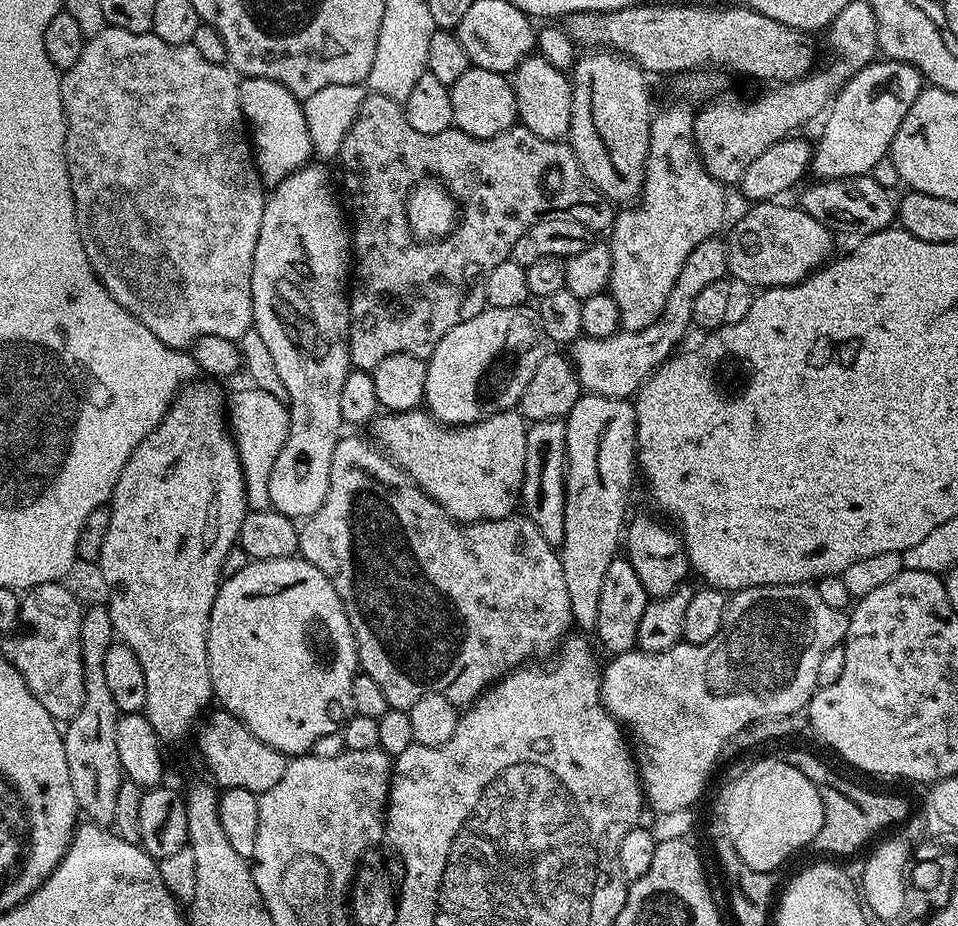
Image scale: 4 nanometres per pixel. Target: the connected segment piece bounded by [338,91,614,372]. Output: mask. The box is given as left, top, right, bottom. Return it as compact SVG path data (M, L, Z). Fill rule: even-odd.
M369 91L363 102L358 106L358 114L342 142L338 157L340 168L344 171L344 188L348 191L349 202L352 203L352 212L350 208L350 235L354 253L354 287L351 289L348 302L348 358L351 367L361 372L371 372L374 366L378 366L378 362L382 362L382 358L390 358L390 354L414 354L425 358L431 356L434 345L450 330L454 330L454 326L458 326L458 322L466 322L484 311L488 299L480 279L487 276L490 270L494 270L494 266L498 266L498 262L509 259L514 242L518 242L518 238L522 238L522 234L526 230L530 230L530 226L534 226L544 217L579 216L582 217L585 224L590 226L593 233L607 233L611 229L614 219L613 201L605 198L584 177L584 171L578 162L576 153L577 149L575 147L571 148L568 142L538 138L538 134L534 134L529 128L523 126L510 127L502 134L491 136L485 140L474 138L455 126L442 130L442 134L422 134L420 131L414 130L414 126L410 126L410 122L406 122L404 106L401 101L392 100L388 96ZM432 177L443 184L452 195L453 200L456 201L458 219L455 228L447 236L439 240L421 242L413 234L411 226L408 225L408 195L414 191L418 184Z

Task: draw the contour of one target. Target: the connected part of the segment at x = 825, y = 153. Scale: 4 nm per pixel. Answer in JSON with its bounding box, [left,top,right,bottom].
[811,58,925,181]

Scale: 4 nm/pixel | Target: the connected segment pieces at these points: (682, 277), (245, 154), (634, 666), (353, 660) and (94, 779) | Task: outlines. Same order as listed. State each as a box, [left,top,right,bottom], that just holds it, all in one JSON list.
[[570,239,728,400],[60,27,266,350],[600,584,848,814],[206,555,358,758],[63,603,125,826]]

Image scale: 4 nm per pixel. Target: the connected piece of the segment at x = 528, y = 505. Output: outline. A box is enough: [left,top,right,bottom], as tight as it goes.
[520,420,568,546]

